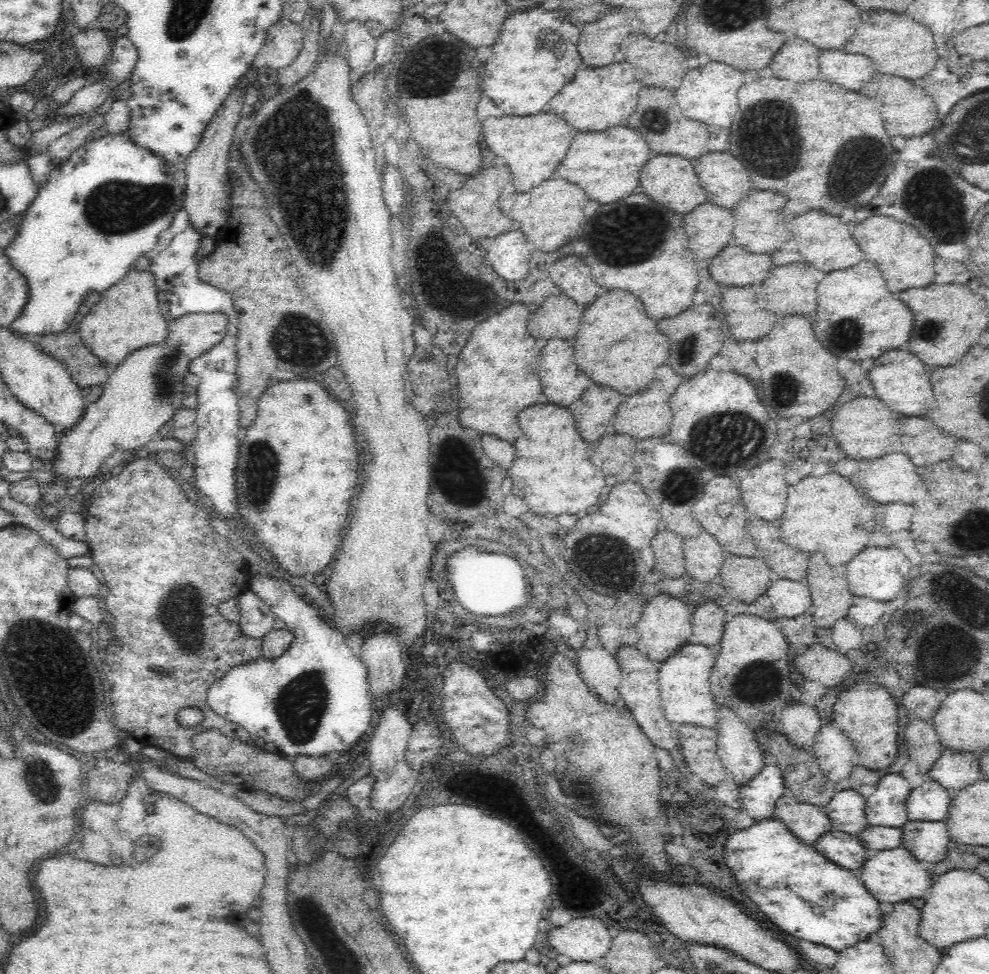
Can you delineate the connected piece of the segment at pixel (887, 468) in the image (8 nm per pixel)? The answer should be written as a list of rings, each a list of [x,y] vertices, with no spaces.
[[[892,452],[870,464],[870,478],[862,486],[880,504],[902,502],[917,508],[926,502],[928,492],[916,472],[910,457]]]

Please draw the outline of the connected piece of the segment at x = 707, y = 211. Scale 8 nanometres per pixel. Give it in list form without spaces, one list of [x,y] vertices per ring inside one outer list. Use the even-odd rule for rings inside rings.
[[[708,202],[680,216],[689,247],[700,264],[707,264],[722,248],[733,243],[734,217],[730,210]]]

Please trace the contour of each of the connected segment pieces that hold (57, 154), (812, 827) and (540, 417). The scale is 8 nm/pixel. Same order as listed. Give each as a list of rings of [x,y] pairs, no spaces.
[[[98,113],[85,123],[85,125],[80,125],[78,128],[52,141],[47,148],[46,154],[53,168],[62,166],[72,153],[76,152],[80,146],[83,146],[90,132],[96,130],[96,128],[102,126],[104,123],[105,117],[103,113]]]
[[[791,793],[778,799],[776,818],[800,841],[811,847],[814,847],[824,834],[834,830],[823,808],[812,803],[801,803]]]
[[[544,404],[530,406],[518,414],[522,436],[514,448],[518,458],[507,476],[512,479],[512,494],[526,502],[529,511],[537,515],[585,515],[584,510],[598,504],[604,488],[604,474],[590,462],[594,445],[584,442],[574,428],[574,418],[566,408]]]

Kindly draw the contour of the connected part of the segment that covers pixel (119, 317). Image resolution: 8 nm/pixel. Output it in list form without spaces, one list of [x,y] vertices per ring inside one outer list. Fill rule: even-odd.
[[[134,268],[122,280],[101,293],[101,299],[82,319],[79,336],[91,354],[114,370],[136,350],[166,344],[168,326],[160,313],[158,289],[154,285],[152,273],[148,269],[140,272]]]

